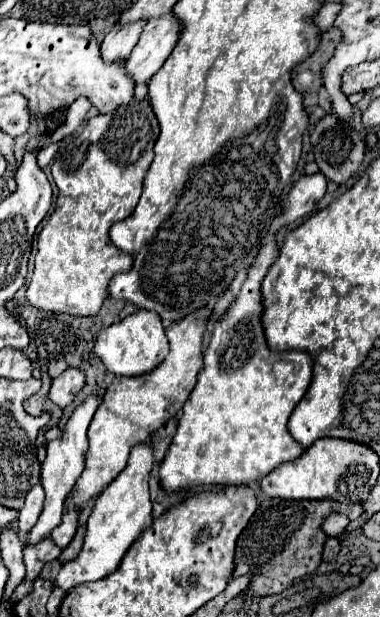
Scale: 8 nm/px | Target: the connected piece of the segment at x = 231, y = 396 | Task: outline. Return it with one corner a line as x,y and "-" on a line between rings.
321,172
303,176
293,184
283,198
281,212
271,222
267,244
249,268
237,300
215,322
211,342
205,350
205,368
189,400
183,404
177,432
159,468
161,486
167,492
209,484
249,484
267,476
279,464
303,454
303,446
287,430
287,420
311,384
313,358
299,350
273,352
267,346
261,324
261,282
279,254
275,240
279,228
311,214
323,198
325,188
327,178

